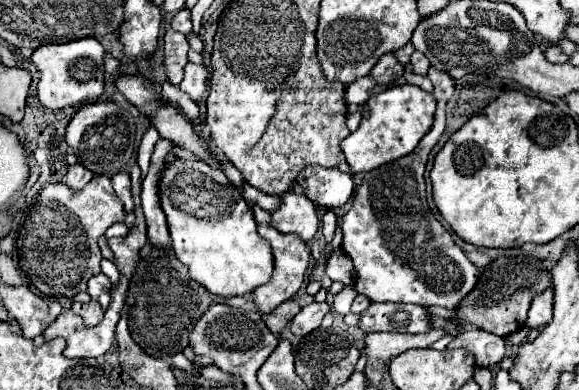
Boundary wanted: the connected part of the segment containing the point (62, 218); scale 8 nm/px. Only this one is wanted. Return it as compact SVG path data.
M93 176L91 182L83 190L71 190L67 184L47 184L35 206L27 212L23 228L17 238L17 250L19 250L19 266L25 272L25 276L31 280L31 284L49 298L73 298L77 292L85 292L85 284L91 276L101 272L101 250L99 250L99 236L105 234L105 230L117 222L125 222L125 210L123 204L119 204L119 198L115 196L113 184L109 176Z

